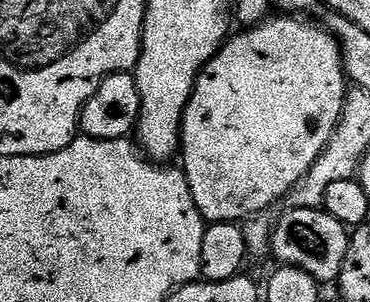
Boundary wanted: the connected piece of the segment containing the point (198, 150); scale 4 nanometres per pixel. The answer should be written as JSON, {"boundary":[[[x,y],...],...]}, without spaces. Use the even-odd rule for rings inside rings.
{"boundary":[[[278,16],[264,20],[258,26],[244,29],[244,34],[239,34],[224,42],[217,53],[208,60],[199,79],[191,93],[189,104],[183,113],[183,129],[181,131],[181,169],[187,177],[189,192],[193,192],[193,200],[201,212],[201,216],[208,223],[234,222],[250,219],[252,216],[262,215],[278,198],[283,198],[292,193],[295,187],[307,177],[311,165],[322,156],[331,141],[335,130],[339,127],[339,119],[343,117],[343,104],[349,89],[349,79],[343,68],[343,51],[341,43],[335,35],[323,29],[322,25],[311,20],[304,20],[299,16]]]}

